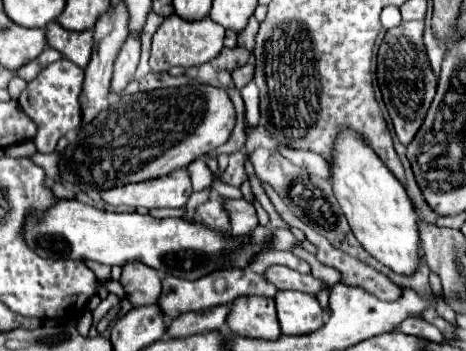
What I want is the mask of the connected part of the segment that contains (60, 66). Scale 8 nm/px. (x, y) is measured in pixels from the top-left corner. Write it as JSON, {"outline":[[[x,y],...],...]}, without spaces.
{"outline":[[[64,58],[46,66],[32,82],[28,82],[26,90],[20,94],[18,102],[22,110],[38,124],[34,144],[40,152],[52,152],[56,148],[56,142],[64,134],[69,142],[76,140],[82,124],[82,108],[80,108],[82,82],[84,82],[84,68]]]}

